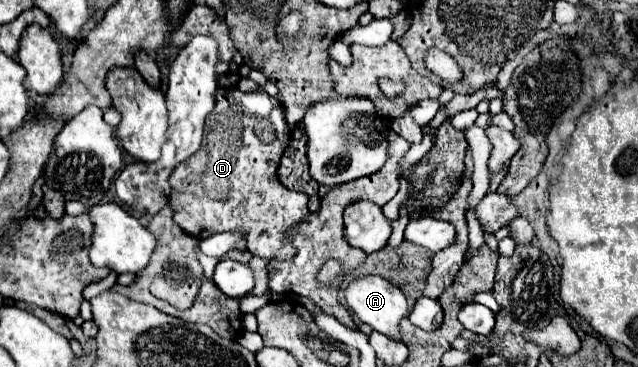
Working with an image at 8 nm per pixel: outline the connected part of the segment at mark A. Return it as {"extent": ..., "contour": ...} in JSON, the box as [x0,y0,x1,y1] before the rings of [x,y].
{"extent":[346,275,410,341],"contour":[[[366,275],[366,277],[360,277],[346,287],[346,301],[348,301],[350,309],[360,317],[362,323],[368,323],[374,331],[384,333],[390,339],[402,341],[400,321],[406,319],[410,315],[410,311],[408,311],[408,301],[398,287],[394,287],[392,283],[388,283],[382,277]]]}

